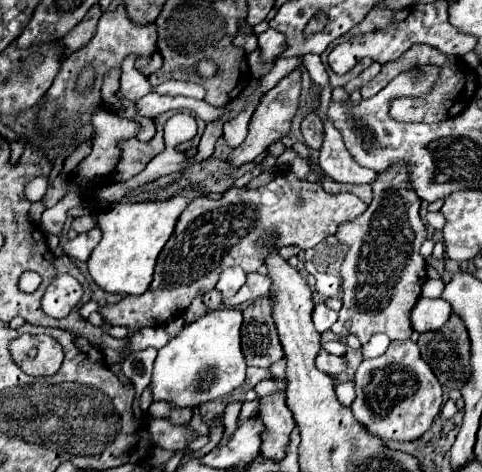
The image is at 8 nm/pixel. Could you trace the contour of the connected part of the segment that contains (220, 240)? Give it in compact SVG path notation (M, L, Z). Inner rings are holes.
M290 170L278 172L278 176L272 182L268 182L256 190L230 188L222 194L220 200L198 198L178 218L174 234L170 236L168 244L164 246L162 254L158 256L158 264L156 264L150 288L140 296L126 296L118 304L105 305L98 312L104 320L113 326L128 326L130 330L144 328L144 326L152 326L152 328L164 326L166 320L184 312L198 294L210 292L216 286L222 270L226 270L230 266L240 266L244 272L256 272L264 264L264 258L268 256L268 252L272 252L272 248L264 244L264 238L276 236L274 248L296 244L302 250L308 250L308 248L314 248L318 242L322 242L326 236L336 234L338 224L360 216L364 210L366 210L366 204L354 194L328 194L322 190L322 186L318 182L300 180ZM298 196L304 198L304 204L300 208L296 208Z

